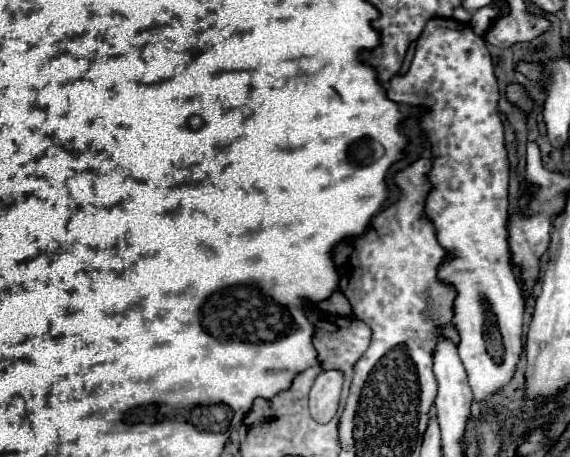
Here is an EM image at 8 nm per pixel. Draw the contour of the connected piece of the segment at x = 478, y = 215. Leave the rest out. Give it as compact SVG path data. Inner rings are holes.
M430 18L416 42L410 70L404 76L394 76L388 84L386 94L396 104L418 106L426 110L424 116L420 116L420 128L426 132L432 144L434 162L426 176L430 182L430 192L424 206L424 218L434 224L436 238L446 250L446 256L438 266L438 280L454 286L456 290L452 304L452 324L460 336L458 352L468 372L468 382L474 398L482 400L512 380L522 352L524 314L524 298L510 264L506 228L510 164L504 148L504 128L498 112L498 80L494 76L494 64L486 42L478 34L474 34L470 24L460 24L454 18Z

